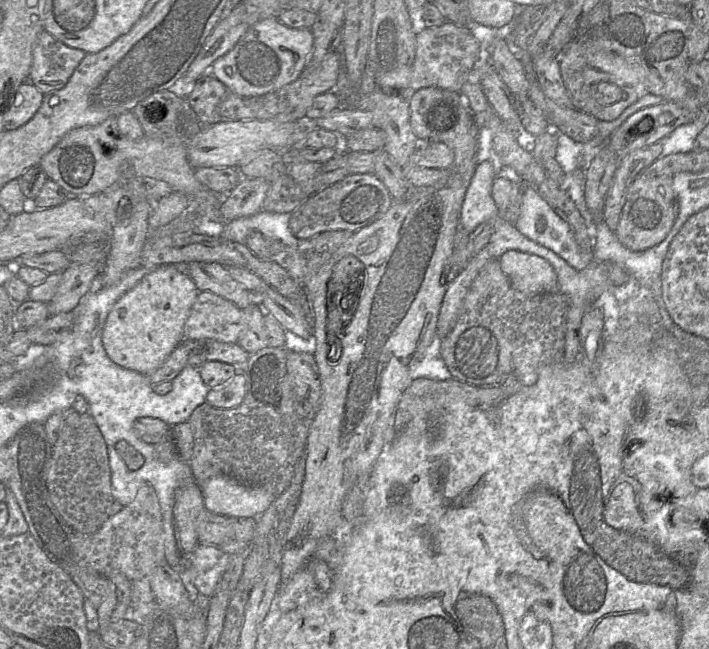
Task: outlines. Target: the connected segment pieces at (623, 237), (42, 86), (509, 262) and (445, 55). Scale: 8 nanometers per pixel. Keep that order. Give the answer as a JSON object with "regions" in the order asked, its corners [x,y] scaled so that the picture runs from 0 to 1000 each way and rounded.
{"regions":[[[[903,268],[887,287],[874,337],[866,356],[874,374],[890,387],[907,387],[932,374],[945,357],[958,319],[949,273]]],[[[62,45],[45,79],[42,122],[61,145],[89,136],[121,82],[78,60]]],[[[722,385],[702,401],[708,418],[731,448],[742,455],[790,451],[786,422],[769,399]]],[[[629,32],[622,40],[599,43],[585,55],[585,88],[574,140],[580,145],[597,136],[615,134],[647,143],[653,129],[664,120],[677,88],[678,74],[663,42]]]]}

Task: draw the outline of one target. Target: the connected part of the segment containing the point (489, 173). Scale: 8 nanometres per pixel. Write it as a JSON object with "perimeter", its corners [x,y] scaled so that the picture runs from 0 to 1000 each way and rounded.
{"perimeter":[[[691,247],[673,254],[656,297],[647,334],[647,348],[657,357],[664,361],[678,344],[701,334],[701,319],[694,305],[694,285],[702,268],[704,262],[698,262]]]}

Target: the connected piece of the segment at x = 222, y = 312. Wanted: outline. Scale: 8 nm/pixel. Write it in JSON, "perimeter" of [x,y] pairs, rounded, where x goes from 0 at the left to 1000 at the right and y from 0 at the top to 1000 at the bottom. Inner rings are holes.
{"perimeter":[[[281,448],[260,501],[260,521],[334,529],[341,507],[341,476],[299,450]]]}

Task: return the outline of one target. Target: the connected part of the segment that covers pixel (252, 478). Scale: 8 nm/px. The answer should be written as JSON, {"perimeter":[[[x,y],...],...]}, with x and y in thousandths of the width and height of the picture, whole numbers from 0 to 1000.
{"perimeter":[[[375,535],[353,545],[348,558],[336,565],[347,582],[347,607],[341,621],[330,629],[310,630],[293,621],[276,627],[267,643],[274,672],[268,720],[276,746],[283,749],[302,733],[320,733],[348,749],[374,753],[388,764],[398,761],[410,746],[416,720],[432,701],[434,667],[440,646],[420,638],[422,618],[405,570],[410,541],[402,535]]]}

